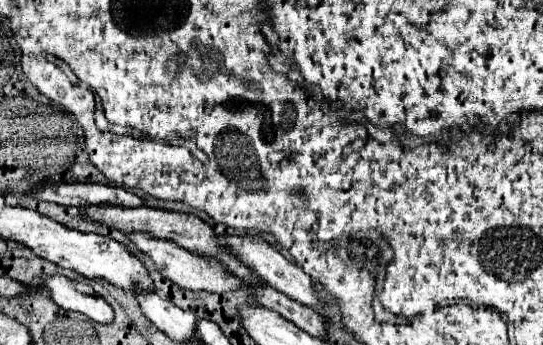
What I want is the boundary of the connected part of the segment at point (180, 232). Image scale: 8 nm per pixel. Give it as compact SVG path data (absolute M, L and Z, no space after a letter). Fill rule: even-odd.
M87 206L85 208L85 218L89 218L91 222L99 222L111 228L117 228L125 234L133 234L133 232L147 232L149 236L161 238L161 240L173 240L175 244L187 248L189 252L199 252L199 254L209 254L213 258L217 258L219 262L223 262L231 272L235 272L237 276L245 278L251 276L249 268L245 268L237 258L227 256L227 252L221 248L221 244L217 242L215 232L211 230L209 224L205 224L203 220L199 220L195 214L183 214L183 212L167 212L167 210L153 210L153 208L117 208L117 206Z

